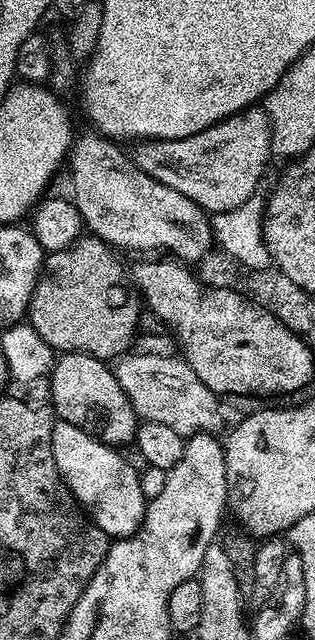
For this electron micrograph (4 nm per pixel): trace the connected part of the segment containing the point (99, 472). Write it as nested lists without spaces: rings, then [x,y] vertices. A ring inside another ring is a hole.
[[[60,420],[54,426],[52,445],[54,446],[54,462],[58,466],[60,476],[64,479],[64,485],[71,490],[72,497],[84,509],[92,523],[97,524],[110,538],[134,535],[140,529],[140,523],[144,521],[146,499],[140,481],[141,473],[120,453],[123,451],[117,450],[111,444],[104,444],[86,430],[65,420]]]

